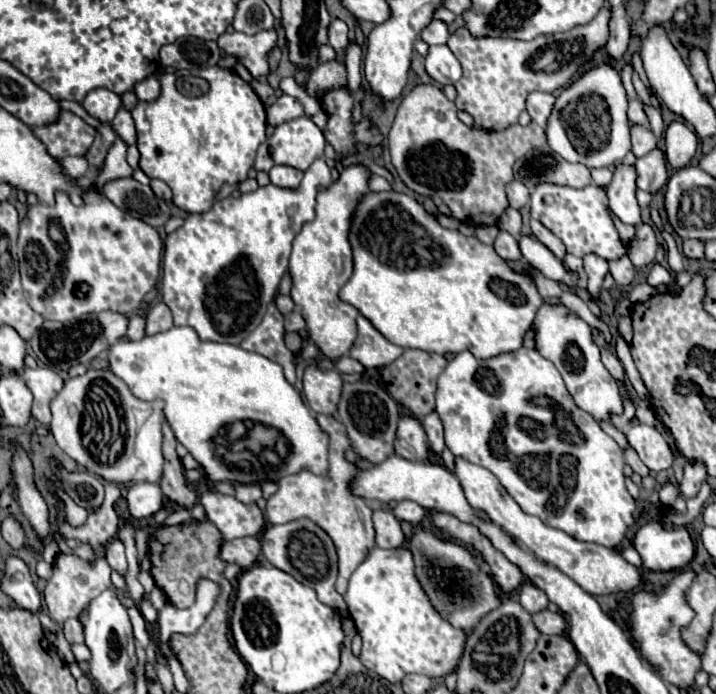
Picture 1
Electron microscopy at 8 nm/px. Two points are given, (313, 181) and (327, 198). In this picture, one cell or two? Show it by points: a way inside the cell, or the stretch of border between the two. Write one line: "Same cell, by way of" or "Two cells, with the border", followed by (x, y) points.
Two cells, with the border (301, 228), (305, 222), (312, 221), (315, 217), (318, 193), (322, 189), (327, 189), (333, 181)

